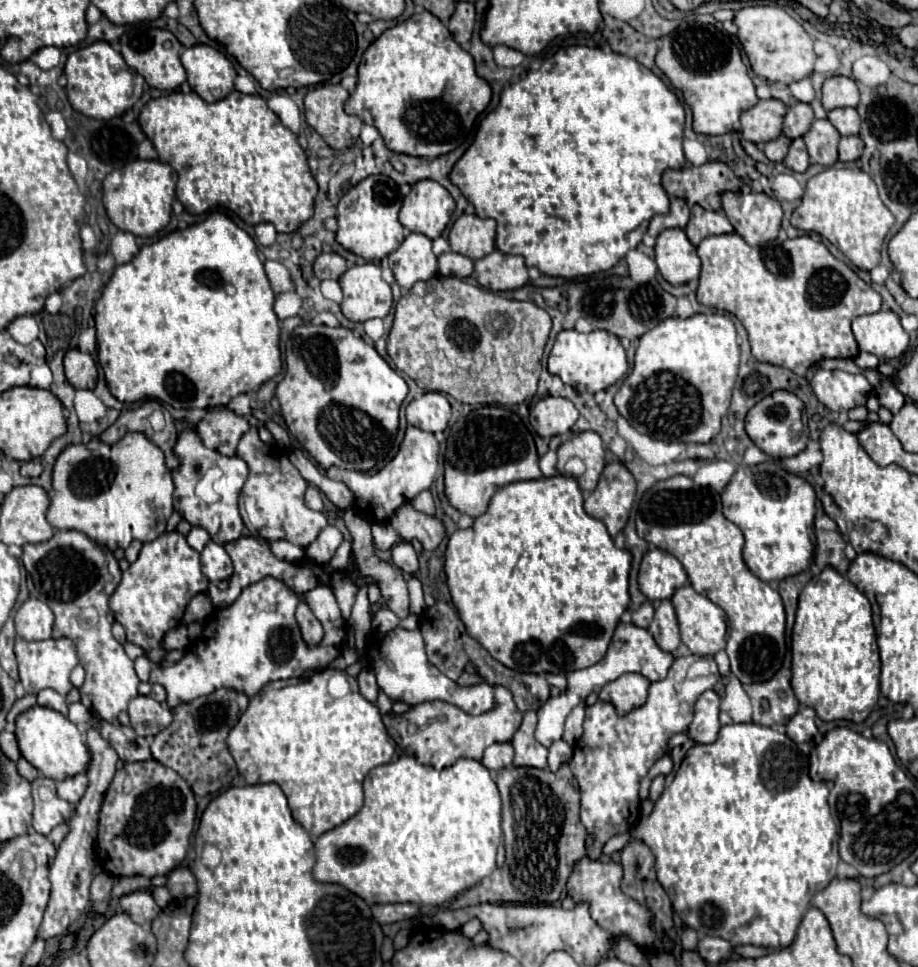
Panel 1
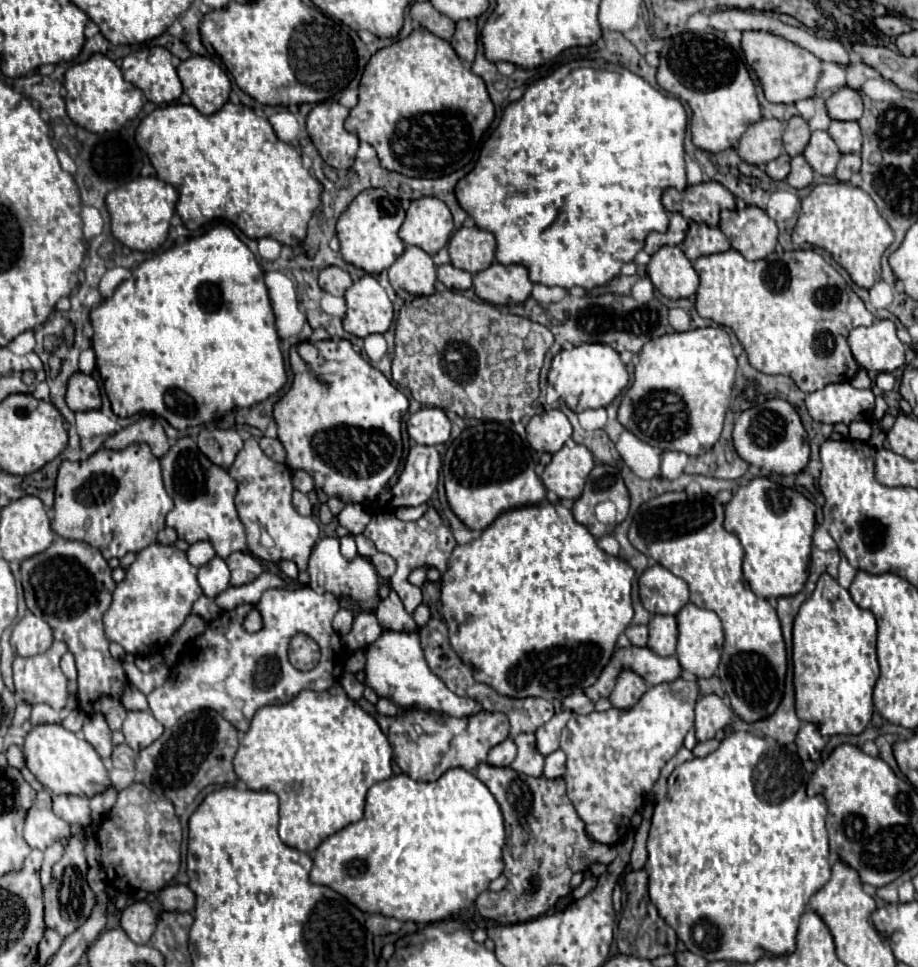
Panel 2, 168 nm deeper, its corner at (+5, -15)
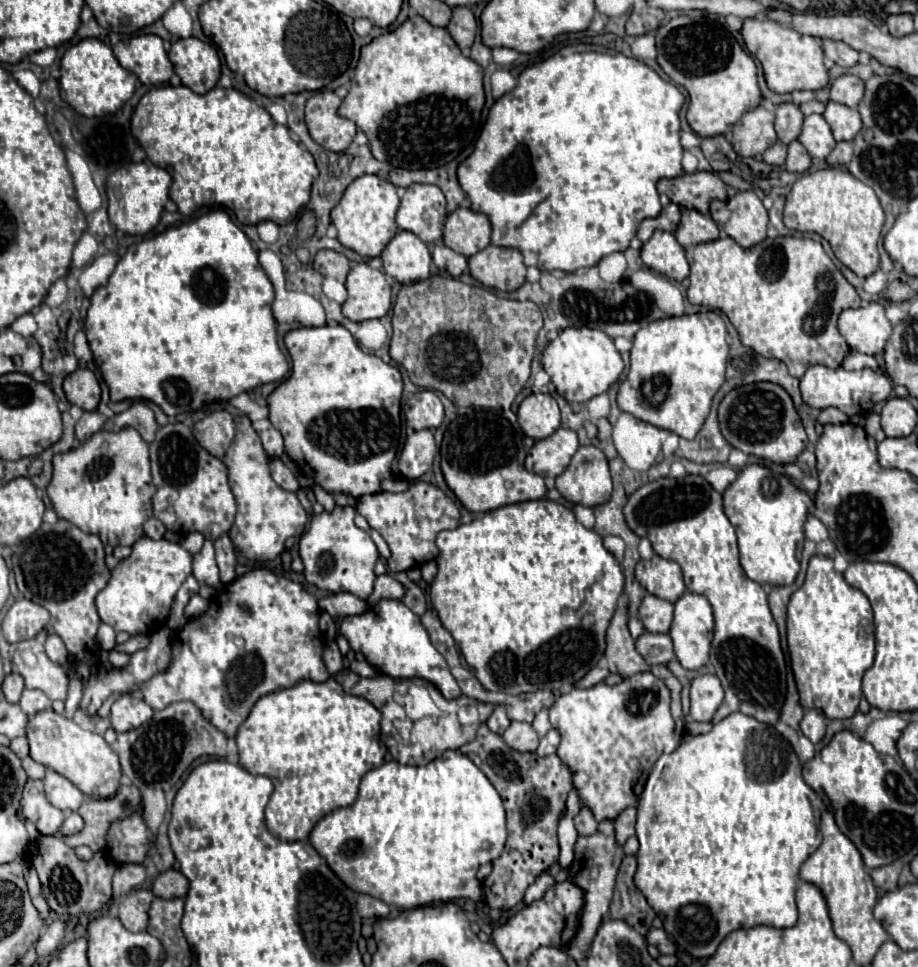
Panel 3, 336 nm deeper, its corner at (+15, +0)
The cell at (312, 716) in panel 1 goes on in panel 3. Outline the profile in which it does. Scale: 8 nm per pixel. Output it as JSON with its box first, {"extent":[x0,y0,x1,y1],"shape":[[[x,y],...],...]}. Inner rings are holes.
{"extent":[236,678,386,842],"shape":[[[334,678],[320,684],[302,680],[292,688],[262,696],[246,722],[238,728],[236,744],[240,766],[250,774],[264,774],[274,782],[274,792],[266,806],[266,826],[270,834],[288,842],[306,840],[320,818],[336,808],[350,806],[358,796],[362,776],[378,768],[386,754],[386,746],[380,738],[380,712],[366,698],[346,694]]]}

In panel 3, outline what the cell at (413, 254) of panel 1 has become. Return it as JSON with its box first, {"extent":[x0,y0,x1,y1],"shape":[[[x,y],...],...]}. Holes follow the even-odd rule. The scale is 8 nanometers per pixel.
{"extent":[382,230,432,284],"shape":[[[400,230],[382,252],[384,272],[400,284],[412,284],[430,276],[432,256],[428,246],[412,232]]]}

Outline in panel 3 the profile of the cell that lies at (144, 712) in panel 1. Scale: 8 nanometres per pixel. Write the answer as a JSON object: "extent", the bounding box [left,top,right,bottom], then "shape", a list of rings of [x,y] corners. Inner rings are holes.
{"extent":[110,694,152,732],"shape":[[[122,694],[110,710],[110,722],[116,732],[128,732],[152,718],[152,708],[132,694]]]}

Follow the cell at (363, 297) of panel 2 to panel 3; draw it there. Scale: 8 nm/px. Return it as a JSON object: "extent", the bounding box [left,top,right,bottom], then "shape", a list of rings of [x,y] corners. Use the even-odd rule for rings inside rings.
{"extent":[342,260,392,322],"shape":[[[382,260],[380,264],[375,264],[374,262],[362,261],[355,263],[352,266],[352,272],[348,274],[348,280],[346,280],[346,288],[348,288],[348,300],[342,304],[342,314],[346,318],[350,318],[352,322],[364,322],[364,320],[372,320],[372,318],[382,318],[388,314],[388,310],[392,308],[392,288],[390,284],[386,282],[386,274],[383,270],[378,268],[378,265],[382,265]]]}

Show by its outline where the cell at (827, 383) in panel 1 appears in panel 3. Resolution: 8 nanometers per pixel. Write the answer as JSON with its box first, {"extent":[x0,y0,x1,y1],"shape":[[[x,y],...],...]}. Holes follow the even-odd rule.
{"extent":[800,366,892,416],"shape":[[[812,366],[808,368],[808,372],[804,374],[804,378],[800,380],[800,392],[802,398],[808,406],[824,410],[824,408],[838,408],[848,416],[856,416],[856,414],[870,414],[874,404],[888,400],[890,392],[892,392],[892,382],[888,376],[872,370],[872,368],[862,368],[858,372],[848,372],[842,366],[840,368],[828,368],[828,366]]]}

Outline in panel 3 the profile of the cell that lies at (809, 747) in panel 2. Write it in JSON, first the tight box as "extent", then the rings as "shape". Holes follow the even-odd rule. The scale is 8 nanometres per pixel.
{"extent":[800,710,826,744],"shape":[[[808,710],[800,722],[802,734],[810,738],[814,744],[820,742],[826,734],[826,716],[822,710]]]}

